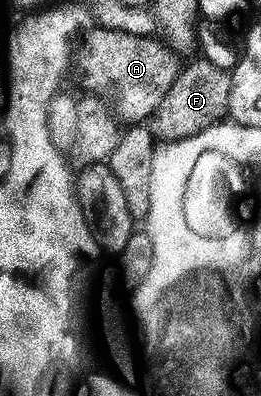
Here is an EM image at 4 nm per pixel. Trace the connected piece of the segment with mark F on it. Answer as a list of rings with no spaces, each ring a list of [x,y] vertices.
[[[204,58],[196,59],[178,71],[176,81],[156,110],[155,128],[164,141],[182,140],[201,133],[213,124],[224,121],[229,113],[232,73]]]

